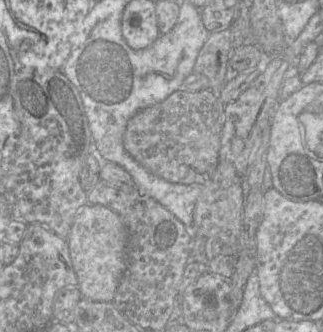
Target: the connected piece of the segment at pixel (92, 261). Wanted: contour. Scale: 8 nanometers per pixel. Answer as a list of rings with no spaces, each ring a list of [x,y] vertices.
[[[87,203],[75,215],[67,238],[69,254],[81,296],[95,302],[112,302],[126,269],[128,231],[120,216],[99,204]]]

